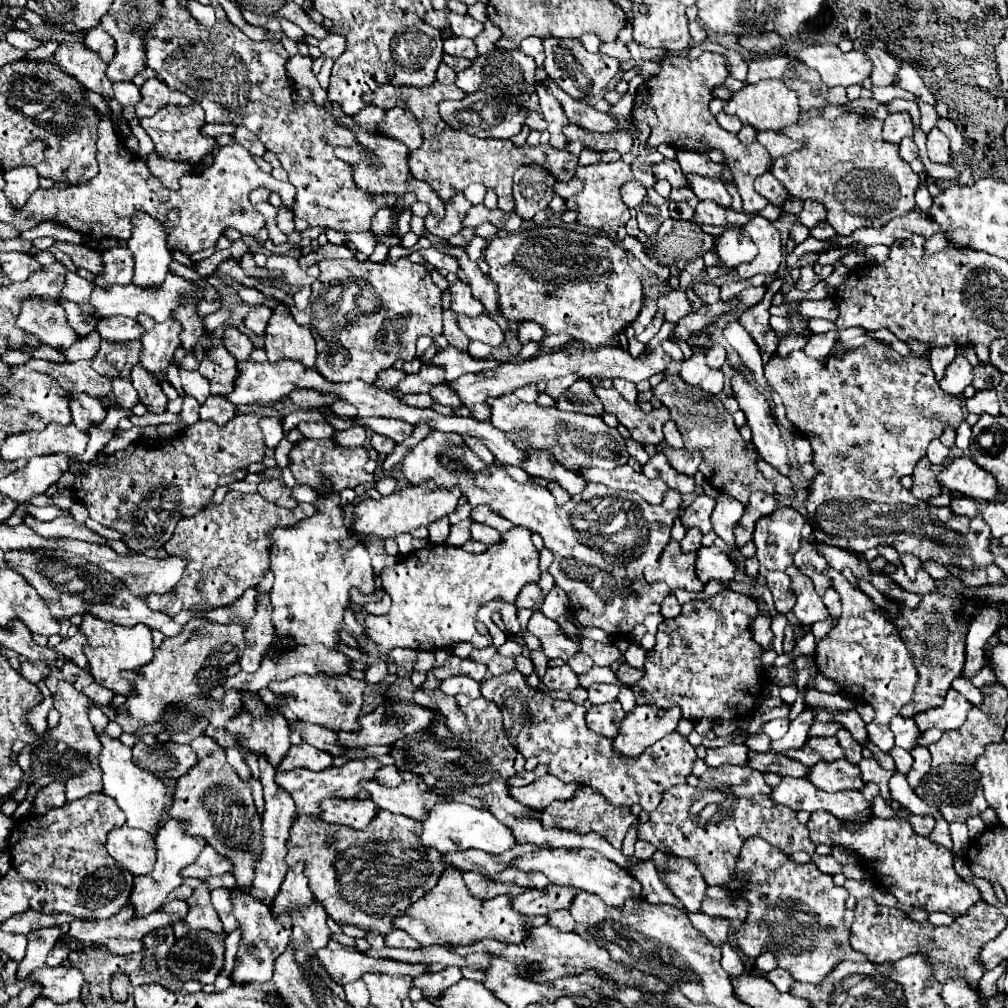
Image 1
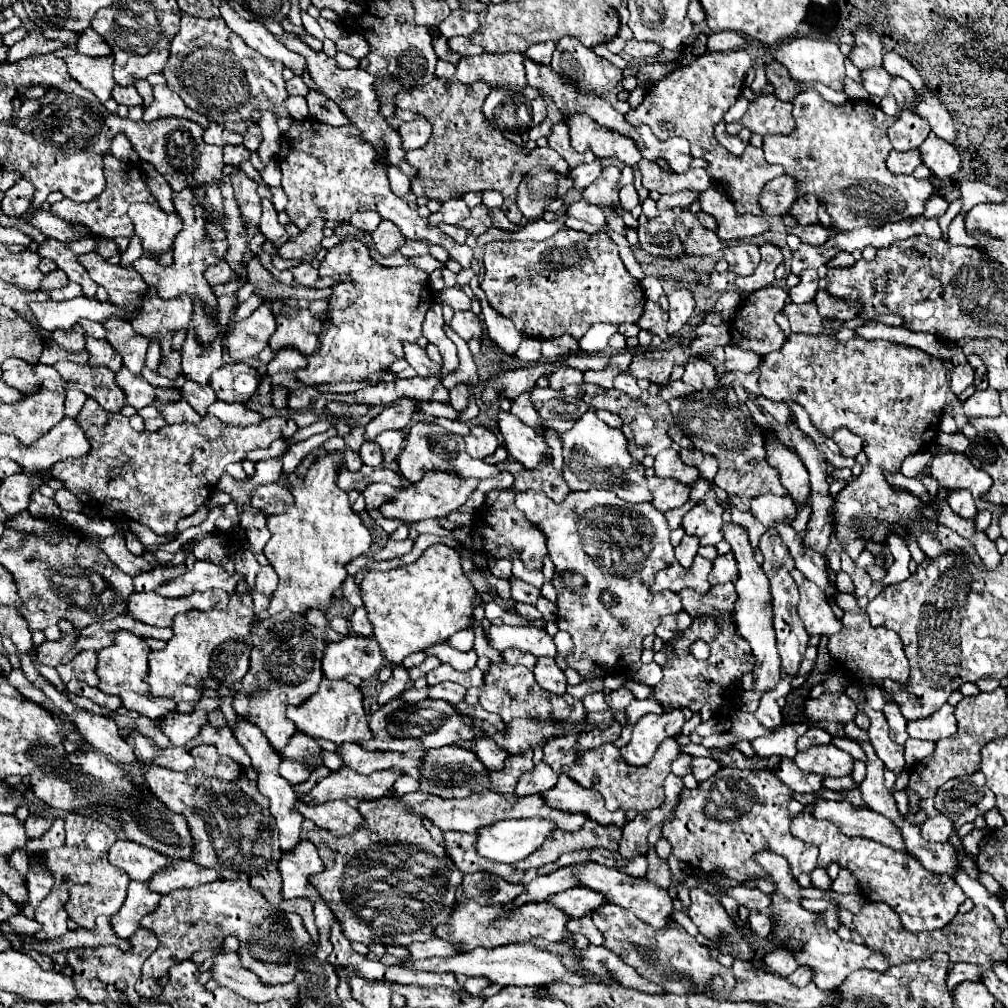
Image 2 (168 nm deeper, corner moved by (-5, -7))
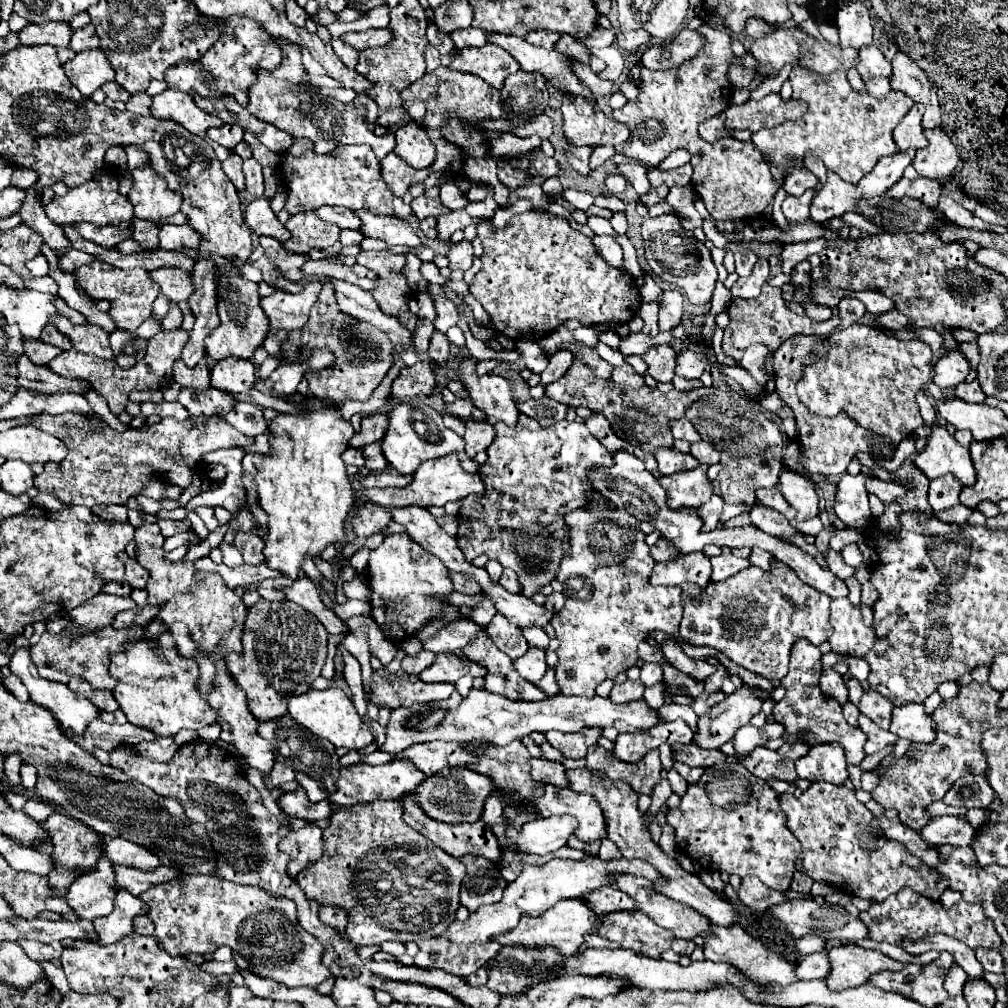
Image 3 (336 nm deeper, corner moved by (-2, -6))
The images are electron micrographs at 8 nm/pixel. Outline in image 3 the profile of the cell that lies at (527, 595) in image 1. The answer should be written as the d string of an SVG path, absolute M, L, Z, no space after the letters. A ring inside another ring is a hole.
M510 568L502 572L502 578L500 578L498 582L500 582L508 592L520 592L520 580L518 580L516 572L512 572Z

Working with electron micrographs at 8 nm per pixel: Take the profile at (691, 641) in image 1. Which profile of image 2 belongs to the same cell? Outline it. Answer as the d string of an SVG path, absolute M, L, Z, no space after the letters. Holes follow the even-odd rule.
M697 617L687 633L681 633L671 645L665 645L659 653L655 653L655 663L663 669L663 679L653 687L653 699L657 699L665 711L687 707L693 713L699 713L703 703L709 703L713 711L721 711L727 703L731 703L735 697L735 681L739 681L743 673L753 671L755 657L747 641L735 633L733 617L719 617L719 621L703 621L703 617ZM697 639L703 639L711 647L707 661L697 661L689 653L691 643Z

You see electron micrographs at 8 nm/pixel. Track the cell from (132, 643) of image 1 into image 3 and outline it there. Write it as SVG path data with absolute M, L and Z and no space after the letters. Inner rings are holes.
M170 632L163 633L156 639L161 639L161 646L140 640L128 644L124 652L110 656L110 676L118 680L113 695L128 722L134 726L150 728L161 737L175 736L182 728L200 730L212 724L216 720L216 710L210 708L194 688L194 682L198 678L196 660L188 660L178 652Z

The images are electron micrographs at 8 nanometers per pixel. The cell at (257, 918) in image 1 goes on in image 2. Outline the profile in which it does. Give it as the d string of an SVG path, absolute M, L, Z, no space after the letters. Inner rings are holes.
M217 879L193 889L165 893L157 909L143 917L141 927L153 931L159 939L157 951L143 963L141 981L135 983L135 991L141 999L159 997L167 985L169 967L191 959L195 951L219 947L227 935L235 935L239 939L237 955L241 965L251 969L261 981L267 981L267 985L291 983L299 969L303 947L311 945L311 937L297 913L275 909L245 881Z

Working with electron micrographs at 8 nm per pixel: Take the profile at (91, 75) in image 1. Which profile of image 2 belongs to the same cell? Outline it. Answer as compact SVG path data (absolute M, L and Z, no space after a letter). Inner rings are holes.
M75 53L73 57L65 59L67 73L85 89L89 89L101 103L111 97L111 89L115 87L113 81L113 57L87 57Z

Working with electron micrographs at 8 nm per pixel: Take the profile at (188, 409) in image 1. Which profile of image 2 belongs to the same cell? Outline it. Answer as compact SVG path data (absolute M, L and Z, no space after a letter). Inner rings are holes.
M183 399L173 401L173 403L167 403L167 405L159 405L157 411L161 413L161 417L169 425L175 425L175 423L199 423L201 421L201 417Z

